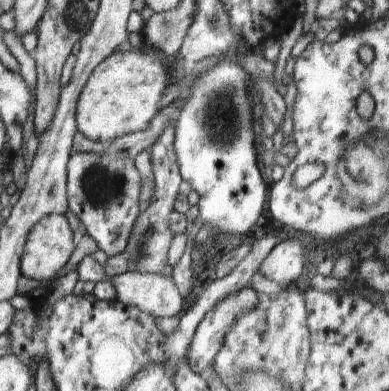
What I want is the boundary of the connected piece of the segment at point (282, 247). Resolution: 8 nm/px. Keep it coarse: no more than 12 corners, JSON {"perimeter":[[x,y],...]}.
{"perimeter":[[280,240],[259,272],[293,286],[305,274],[300,240]]}

